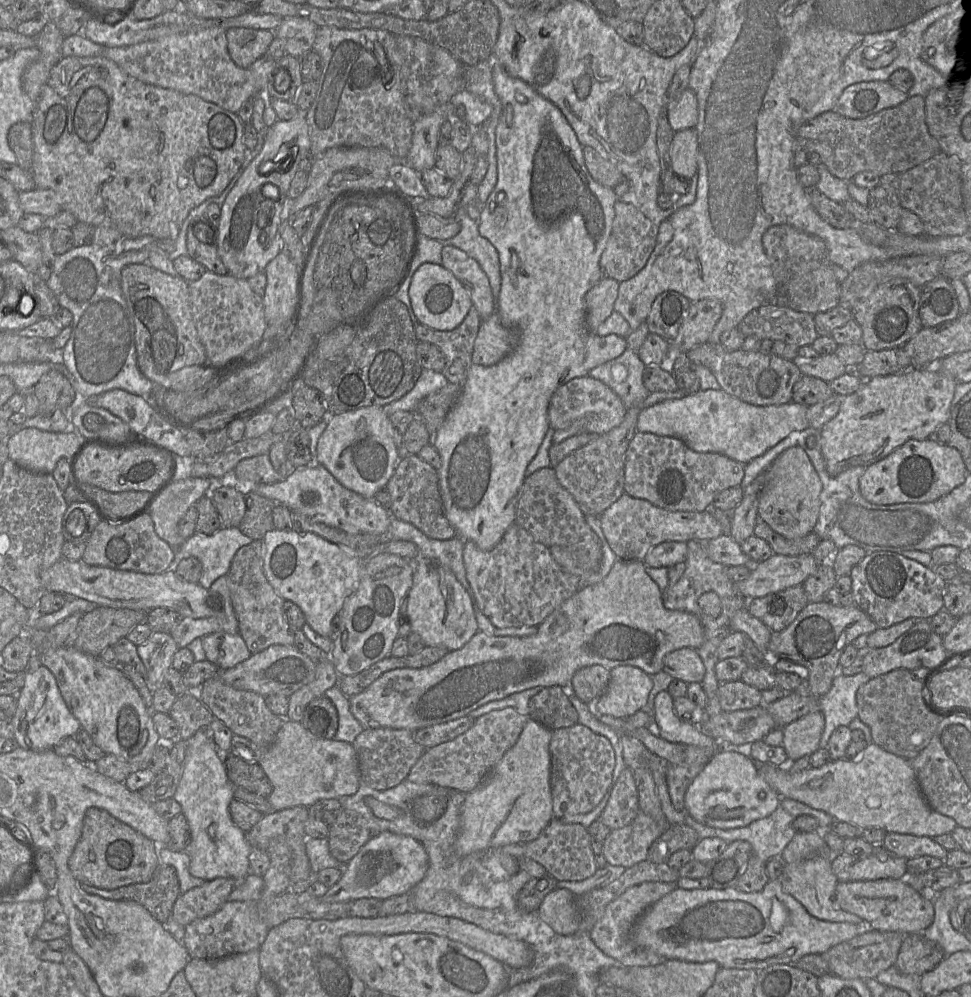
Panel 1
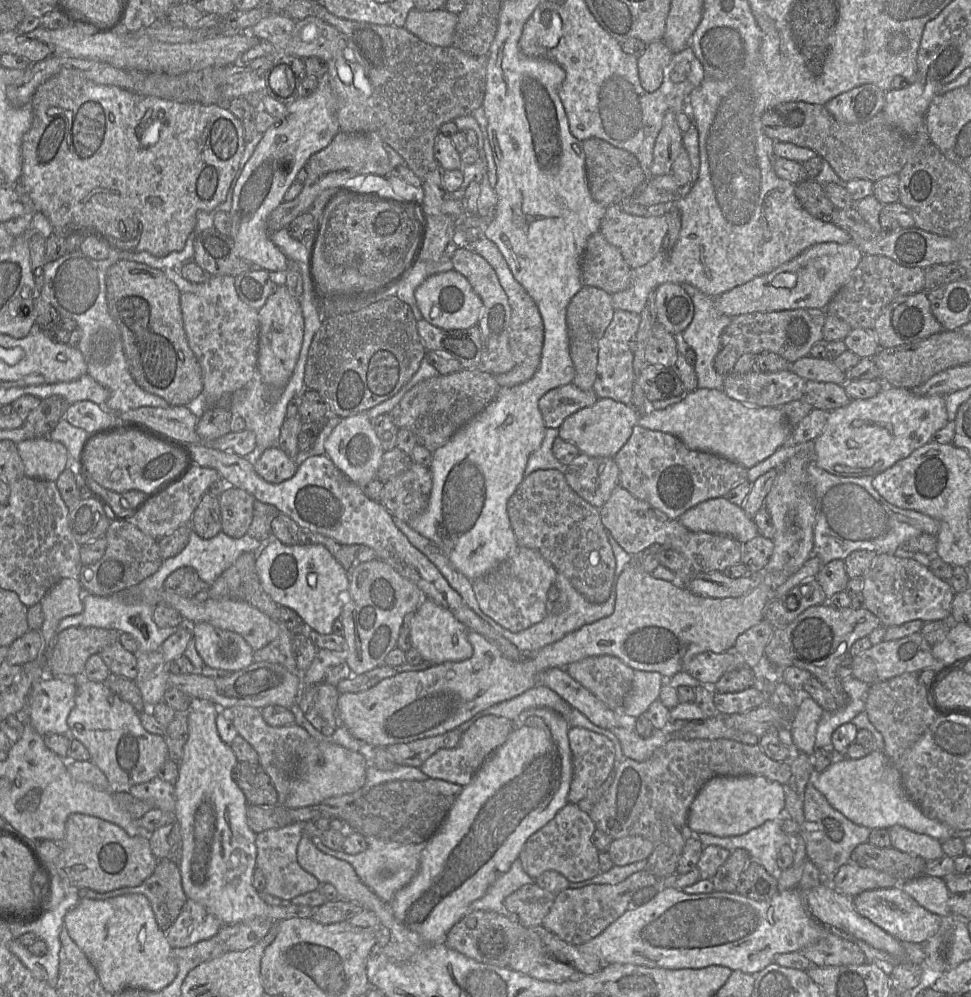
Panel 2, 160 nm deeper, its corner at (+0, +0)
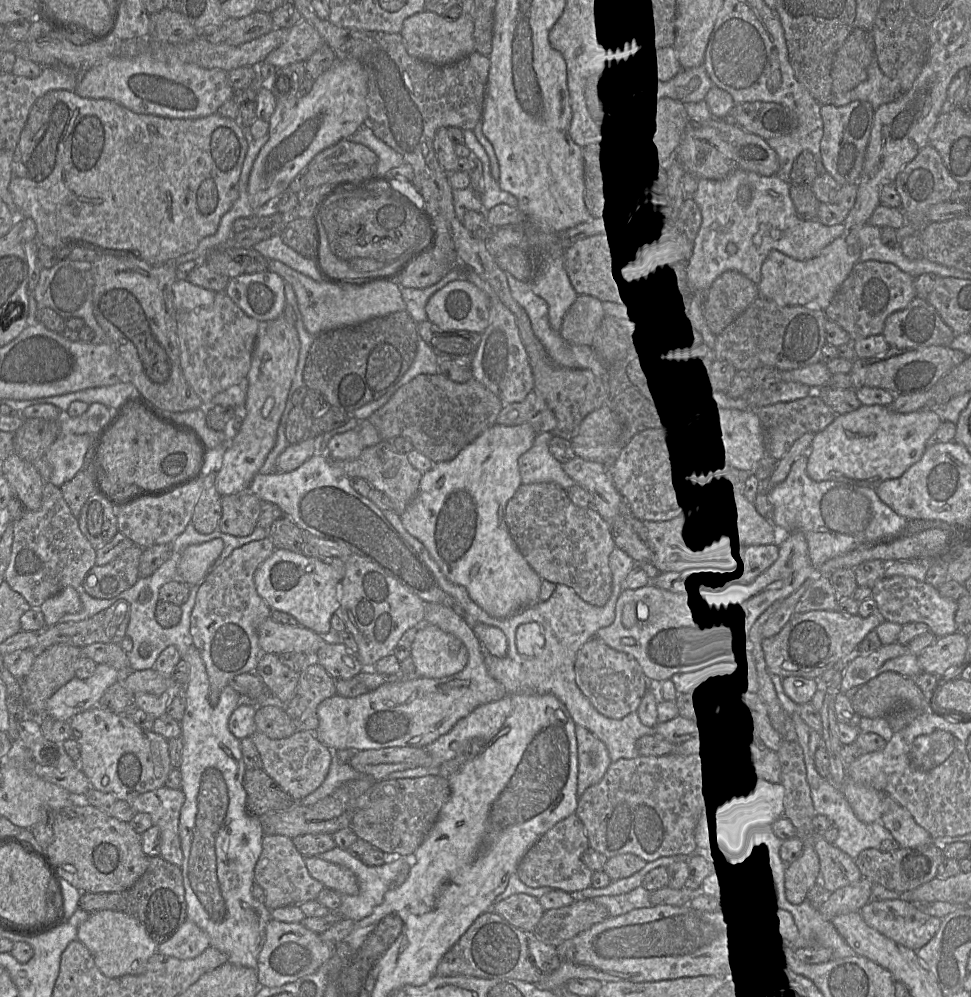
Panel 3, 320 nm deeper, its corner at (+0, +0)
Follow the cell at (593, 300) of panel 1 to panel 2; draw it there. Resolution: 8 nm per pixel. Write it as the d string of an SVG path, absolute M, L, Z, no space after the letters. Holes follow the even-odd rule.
M583 286L572 297L567 306L566 322L568 326L570 355L575 368L575 376L572 383L582 390L591 389L595 381L598 343L609 326L614 312L611 294L594 286Z

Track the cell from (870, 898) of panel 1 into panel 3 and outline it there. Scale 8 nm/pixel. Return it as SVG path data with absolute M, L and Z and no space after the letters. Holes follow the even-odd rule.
M903 899L869 901L859 913L868 926L914 951L918 951L934 937L941 923L940 918L925 913L920 906Z

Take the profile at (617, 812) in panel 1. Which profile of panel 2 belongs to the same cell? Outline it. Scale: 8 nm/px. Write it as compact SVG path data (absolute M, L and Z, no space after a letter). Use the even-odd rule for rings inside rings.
M668 738L668 740L643 762L626 758L619 765L615 777L600 800L593 806L589 816L595 828L609 835L612 840L626 836L641 836L654 844L661 841L663 820L671 820L675 827L681 829L687 824L690 806L701 787L716 776L763 776L782 785L791 779L790 763L778 762L764 754L758 744L749 745L728 739L693 739Z

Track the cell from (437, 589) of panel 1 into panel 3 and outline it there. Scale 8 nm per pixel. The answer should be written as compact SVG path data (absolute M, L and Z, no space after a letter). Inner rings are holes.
M424 623L416 633L411 657L418 677L438 679L460 672L467 664L468 652L455 636Z

